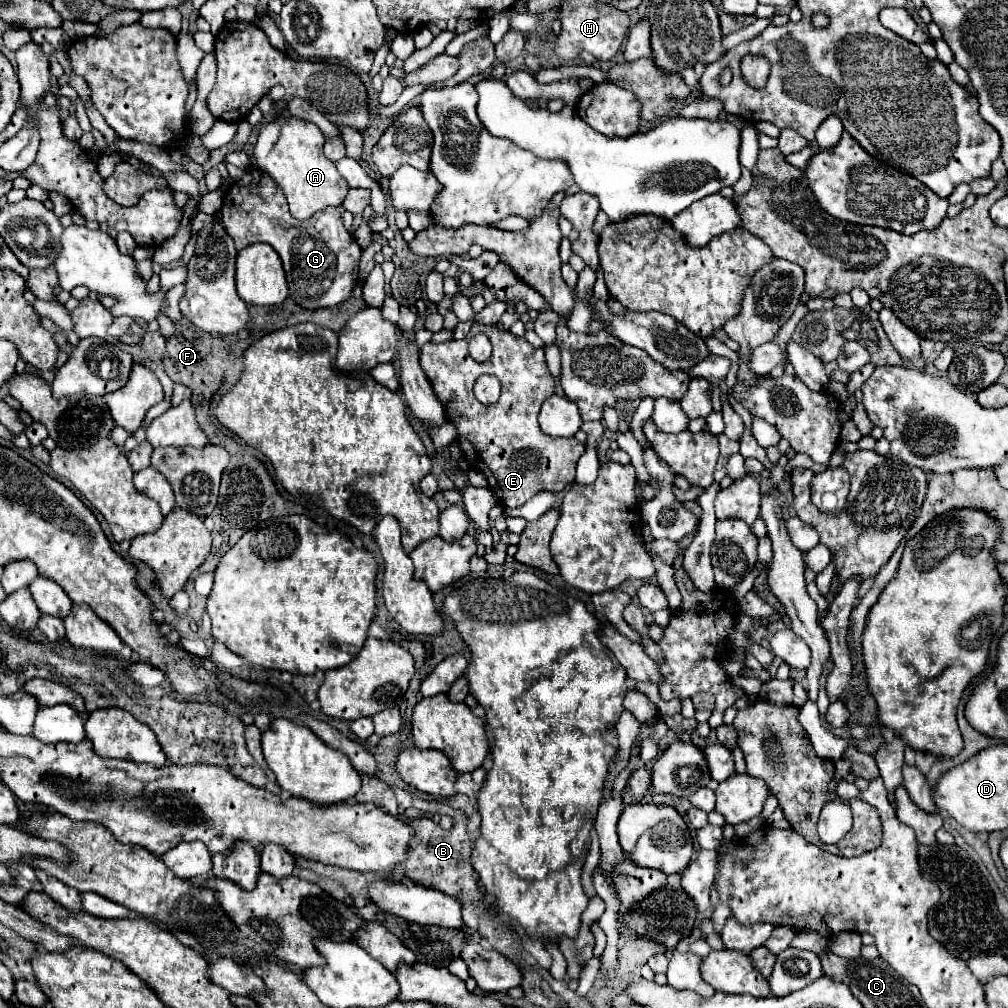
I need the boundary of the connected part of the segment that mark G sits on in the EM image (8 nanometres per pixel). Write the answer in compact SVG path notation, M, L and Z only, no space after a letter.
M258 166L246 168L244 176L224 194L220 208L222 222L228 234L232 234L238 250L256 242L266 242L278 252L286 270L292 300L308 310L332 308L348 300L358 280L362 248L344 228L342 212L344 206L332 206L328 210L320 210L320 214L314 214L310 220L292 218L288 204L284 202L284 194L276 190L272 178L268 178L268 174Z

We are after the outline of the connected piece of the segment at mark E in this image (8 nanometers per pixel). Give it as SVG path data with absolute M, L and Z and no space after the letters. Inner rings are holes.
M484 324L484 334L490 338L494 350L492 356L486 362L474 362L468 354L468 340L450 340L444 344L428 342L422 346L420 352L420 366L432 384L432 390L438 398L438 402L446 410L446 418L456 426L456 444L460 446L464 458L488 480L488 488L494 492L496 500L504 508L518 508L526 500L530 500L540 490L552 490L560 492L566 488L566 484L574 482L576 462L584 454L584 444L576 438L550 438L546 436L538 426L538 412L540 404L544 404L546 398L554 394L554 378L548 372L544 350L534 348L526 342L526 338L514 336L510 330L500 330L496 324ZM482 374L492 374L502 384L502 394L496 404L482 404L474 398L472 386Z

